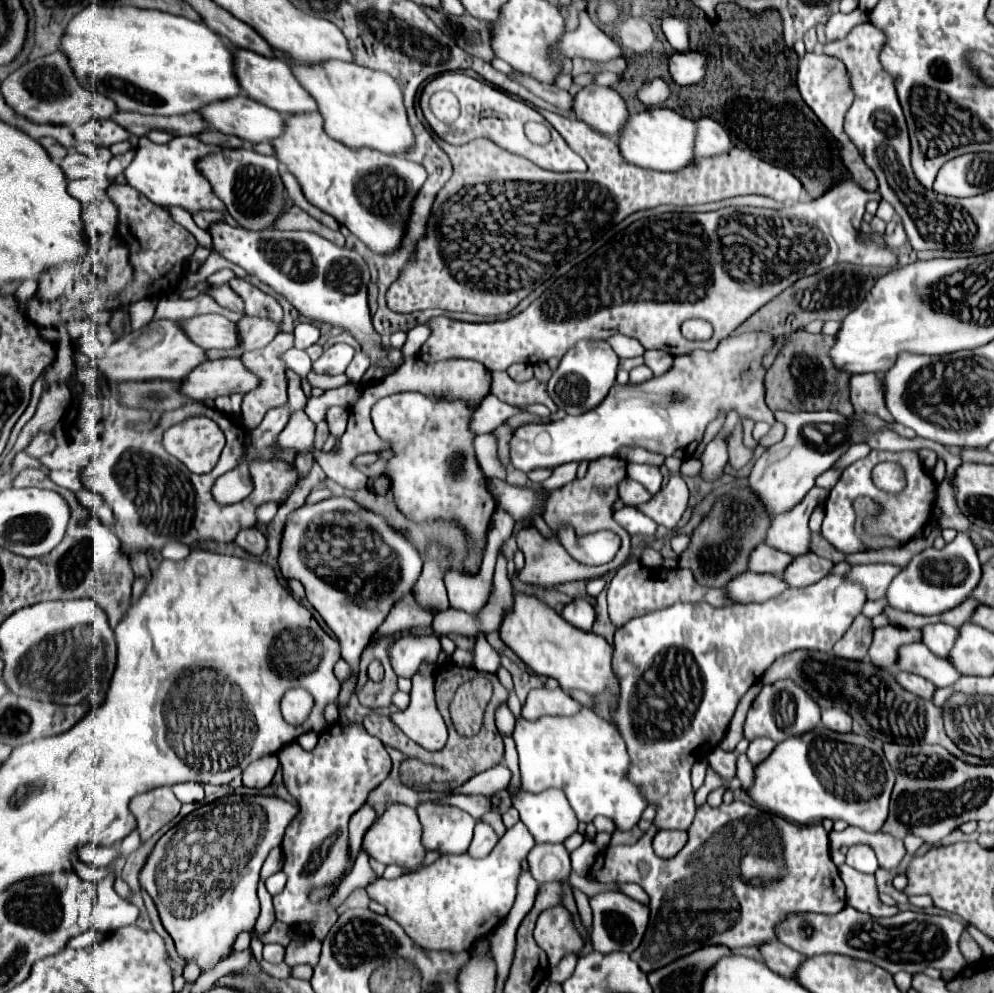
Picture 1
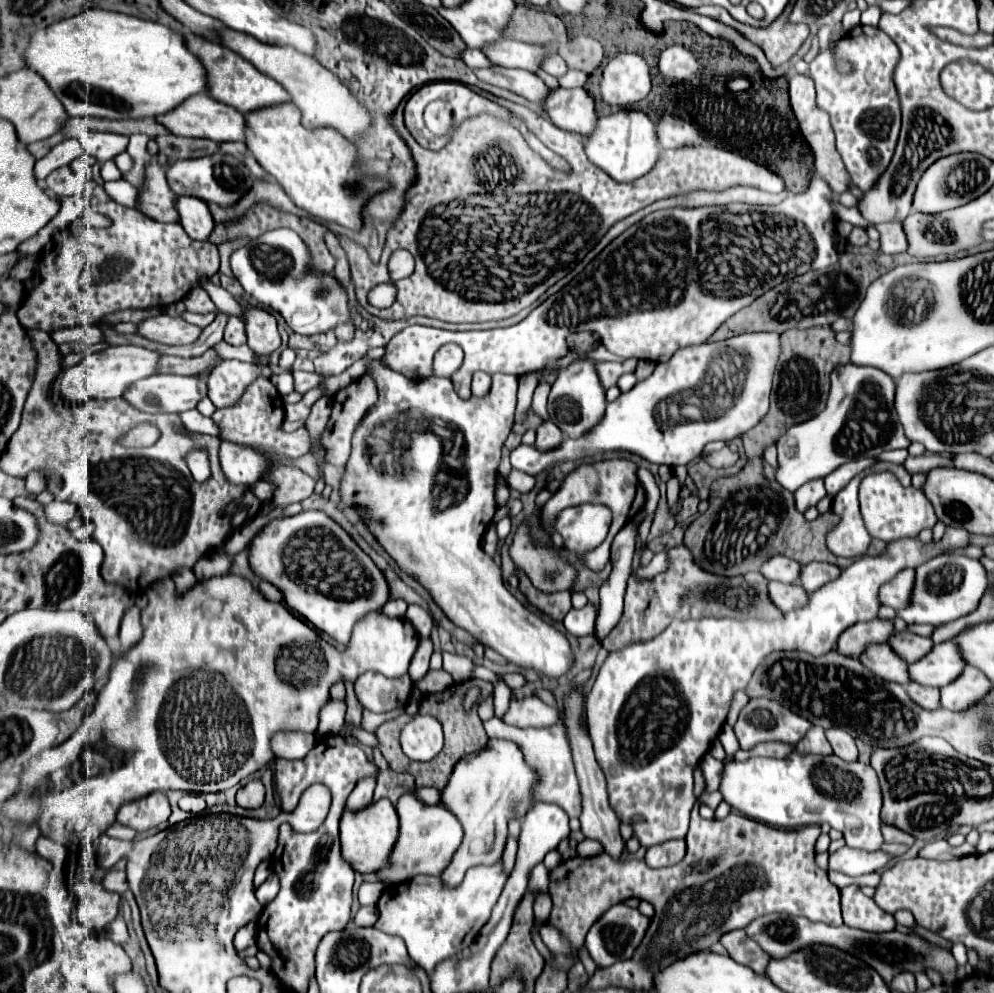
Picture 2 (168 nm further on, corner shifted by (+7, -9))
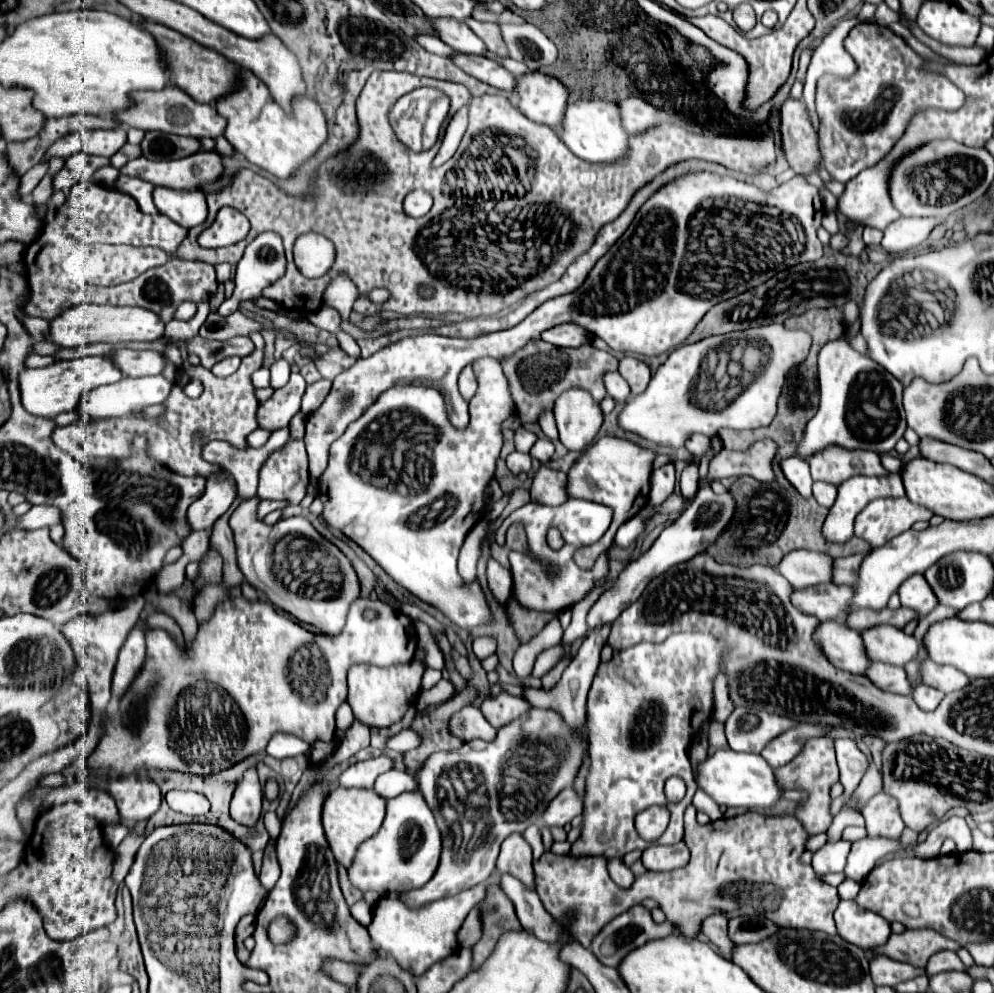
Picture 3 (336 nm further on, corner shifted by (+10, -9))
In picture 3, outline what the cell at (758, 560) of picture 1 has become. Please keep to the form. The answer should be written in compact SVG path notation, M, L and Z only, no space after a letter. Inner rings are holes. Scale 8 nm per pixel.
M799 549L787 553L775 569L793 585L793 589L803 589L831 581L831 561L833 559L825 553Z

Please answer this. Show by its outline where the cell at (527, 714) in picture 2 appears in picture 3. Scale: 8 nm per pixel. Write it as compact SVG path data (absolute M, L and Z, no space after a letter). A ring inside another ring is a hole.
M501 693L501 695L493 697L493 699L483 701L483 705L481 705L481 711L483 711L485 719L495 729L499 729L503 725L509 725L511 721L515 721L517 717L521 717L529 709L531 709L529 701L525 701L521 697L515 697L511 693Z

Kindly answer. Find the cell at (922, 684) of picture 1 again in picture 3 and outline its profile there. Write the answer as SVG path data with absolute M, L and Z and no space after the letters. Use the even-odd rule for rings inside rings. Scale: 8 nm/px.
M919 683L919 685L915 687L915 691L913 691L913 699L915 699L915 703L917 703L923 711L933 711L933 709L937 709L937 705L941 703L943 693L939 693L937 689L933 689L933 687L929 687L929 685Z

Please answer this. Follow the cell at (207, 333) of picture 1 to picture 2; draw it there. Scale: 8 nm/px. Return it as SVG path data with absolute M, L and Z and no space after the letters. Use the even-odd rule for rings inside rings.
M158 313L136 323L136 333L164 345L188 345L200 337L202 329L196 329L196 325L186 323L182 317Z

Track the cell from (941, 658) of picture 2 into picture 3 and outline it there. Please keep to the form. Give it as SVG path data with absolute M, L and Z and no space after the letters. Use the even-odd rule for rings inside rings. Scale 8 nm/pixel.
M873 663L869 671L865 673L877 687L891 691L891 693L901 693L901 695L911 695L911 681L907 677L907 671L903 667L887 665L887 663Z

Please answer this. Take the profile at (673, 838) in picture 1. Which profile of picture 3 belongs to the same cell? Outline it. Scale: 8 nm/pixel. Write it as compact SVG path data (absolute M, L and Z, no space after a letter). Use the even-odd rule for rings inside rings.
M683 841L675 845L651 845L643 851L641 861L649 871L673 871L687 865L689 849Z

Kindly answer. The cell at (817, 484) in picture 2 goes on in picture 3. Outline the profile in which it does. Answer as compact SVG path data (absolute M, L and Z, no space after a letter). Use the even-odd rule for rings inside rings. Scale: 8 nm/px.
M839 447L825 449L809 459L813 481L829 481L833 485L841 485L853 475L889 475L879 463L877 453L865 451L847 451Z

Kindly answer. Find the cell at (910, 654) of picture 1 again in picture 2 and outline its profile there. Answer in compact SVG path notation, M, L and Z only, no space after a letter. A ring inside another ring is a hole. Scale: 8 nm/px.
M886 643L866 645L866 649L858 657L858 661L866 669L870 669L878 677L882 677L884 681L896 681L896 683L902 683L902 685L910 681L906 661L902 661L896 653L892 653L890 645L886 645Z

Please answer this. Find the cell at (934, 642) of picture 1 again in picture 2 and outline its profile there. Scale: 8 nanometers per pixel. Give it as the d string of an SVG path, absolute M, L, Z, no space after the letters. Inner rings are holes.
M896 633L888 639L888 645L892 647L894 653L898 653L898 657L902 657L908 663L918 661L920 657L924 657L928 653L928 649L932 649L932 639L920 637L916 633Z

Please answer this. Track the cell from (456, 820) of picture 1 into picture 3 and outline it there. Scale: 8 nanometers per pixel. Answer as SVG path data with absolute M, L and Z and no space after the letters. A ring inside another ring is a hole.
M419 791L401 793L387 799L387 815L373 839L367 839L353 865L349 867L349 879L361 891L377 891L379 895L391 891L409 891L423 887L435 873L441 855L441 831L437 829L435 817L427 807Z

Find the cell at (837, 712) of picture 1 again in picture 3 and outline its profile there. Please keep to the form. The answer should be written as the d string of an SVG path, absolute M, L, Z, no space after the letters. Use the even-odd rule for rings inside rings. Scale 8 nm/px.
M835 739L835 753L845 793L853 793L867 769L867 757L851 739Z

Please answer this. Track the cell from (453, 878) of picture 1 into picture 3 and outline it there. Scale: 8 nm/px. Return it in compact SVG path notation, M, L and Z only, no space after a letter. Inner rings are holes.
M481 883L481 885L475 885L473 889L425 903L421 907L405 905L403 893L389 893L387 897L377 901L375 911L373 911L373 921L369 923L367 931L375 945L391 953L397 961L401 961L401 965L407 971L419 977L433 963L457 953L457 947L459 947L457 931L461 929L467 913L485 899L485 891L487 891L487 885Z

